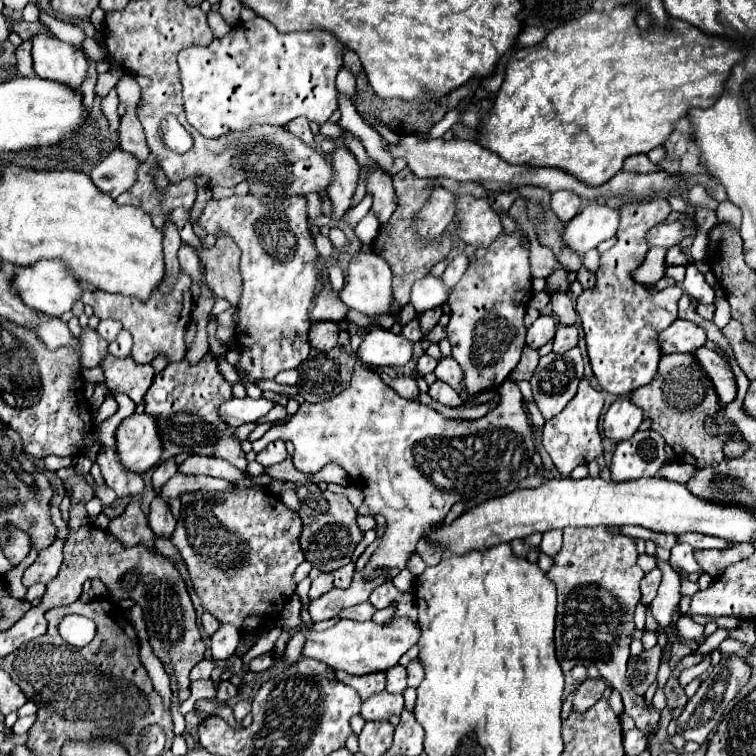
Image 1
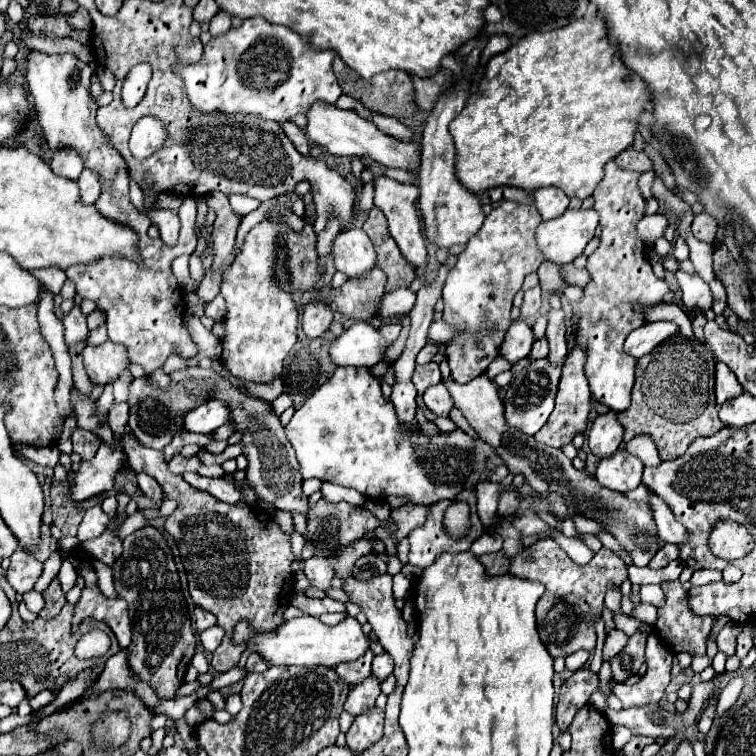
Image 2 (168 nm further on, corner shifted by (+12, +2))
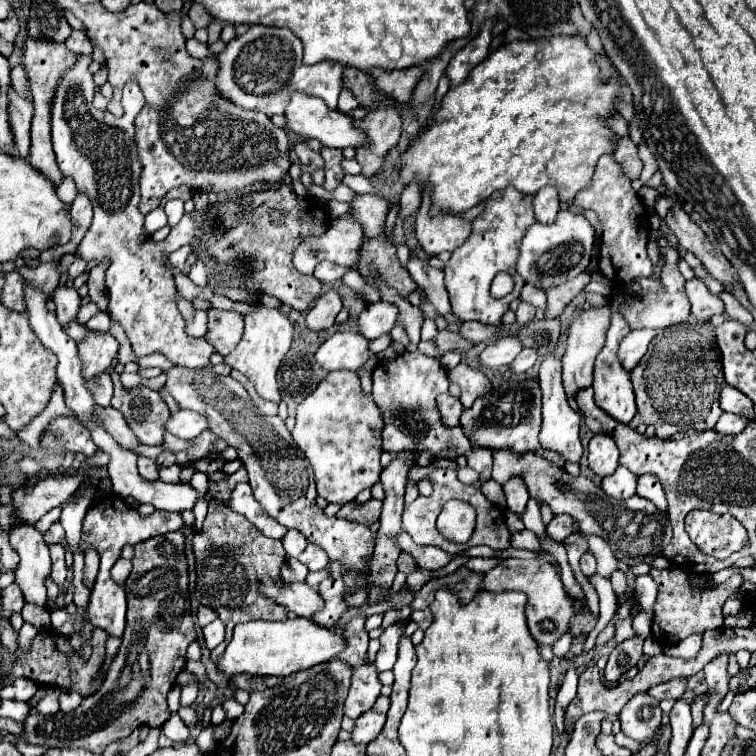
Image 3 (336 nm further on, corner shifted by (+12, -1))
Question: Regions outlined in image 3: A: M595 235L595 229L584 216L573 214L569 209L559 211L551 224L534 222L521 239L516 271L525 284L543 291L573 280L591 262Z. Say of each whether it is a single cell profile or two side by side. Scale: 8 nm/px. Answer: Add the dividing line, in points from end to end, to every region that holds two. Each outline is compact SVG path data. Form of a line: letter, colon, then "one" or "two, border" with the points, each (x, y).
A: one

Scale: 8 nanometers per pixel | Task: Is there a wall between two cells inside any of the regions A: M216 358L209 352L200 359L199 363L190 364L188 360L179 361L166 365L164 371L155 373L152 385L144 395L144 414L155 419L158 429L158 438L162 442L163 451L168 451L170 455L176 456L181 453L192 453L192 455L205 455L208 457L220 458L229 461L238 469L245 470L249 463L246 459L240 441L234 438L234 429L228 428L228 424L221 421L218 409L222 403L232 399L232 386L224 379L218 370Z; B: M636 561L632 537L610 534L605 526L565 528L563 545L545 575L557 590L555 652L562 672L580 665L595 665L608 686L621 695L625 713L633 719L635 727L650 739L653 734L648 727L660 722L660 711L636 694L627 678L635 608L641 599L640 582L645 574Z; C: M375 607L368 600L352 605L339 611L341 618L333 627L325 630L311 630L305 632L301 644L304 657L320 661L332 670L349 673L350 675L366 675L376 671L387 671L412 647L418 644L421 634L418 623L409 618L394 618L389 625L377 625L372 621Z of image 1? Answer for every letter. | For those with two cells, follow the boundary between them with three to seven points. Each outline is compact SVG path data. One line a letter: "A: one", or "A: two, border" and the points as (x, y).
A: one
B: one
C: two, border (341, 618), (351, 618), (359, 621), (371, 620)

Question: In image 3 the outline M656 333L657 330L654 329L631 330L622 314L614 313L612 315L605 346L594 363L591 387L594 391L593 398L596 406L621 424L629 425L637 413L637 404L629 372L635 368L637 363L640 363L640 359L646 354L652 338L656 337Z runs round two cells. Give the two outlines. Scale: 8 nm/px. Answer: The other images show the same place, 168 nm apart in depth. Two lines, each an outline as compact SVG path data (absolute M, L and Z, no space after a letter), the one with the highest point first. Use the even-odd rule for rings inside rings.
M614 313L607 331L605 346L596 357L594 363L593 382L591 385L594 391L593 398L596 406L598 406L600 410L603 410L605 414L611 416L612 419L626 425L630 424L637 413L637 404L630 379L630 373L622 367L622 364L620 364L617 358L620 341L623 340L628 332L631 332L631 329L624 316L620 313Z
M654 329L631 330L620 341L617 358L627 372L631 372L640 363L656 333L657 330Z

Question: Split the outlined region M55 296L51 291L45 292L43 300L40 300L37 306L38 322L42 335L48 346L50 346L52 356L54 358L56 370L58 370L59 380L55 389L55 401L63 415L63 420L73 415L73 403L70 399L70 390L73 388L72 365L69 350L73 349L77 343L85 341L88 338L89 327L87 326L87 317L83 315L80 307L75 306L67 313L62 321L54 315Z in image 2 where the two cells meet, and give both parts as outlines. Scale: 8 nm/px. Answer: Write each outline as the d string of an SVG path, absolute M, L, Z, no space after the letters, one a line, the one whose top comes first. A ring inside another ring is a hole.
M51 291L45 292L43 300L37 306L38 322L42 335L50 346L54 358L59 380L55 389L55 401L63 415L63 420L73 415L73 403L70 399L70 390L73 388L73 375L69 349L64 337L62 321L54 315L55 296Z
M75 306L63 318L65 342L67 349L71 350L77 343L88 338L89 327L87 326L87 317L83 315L80 307Z

